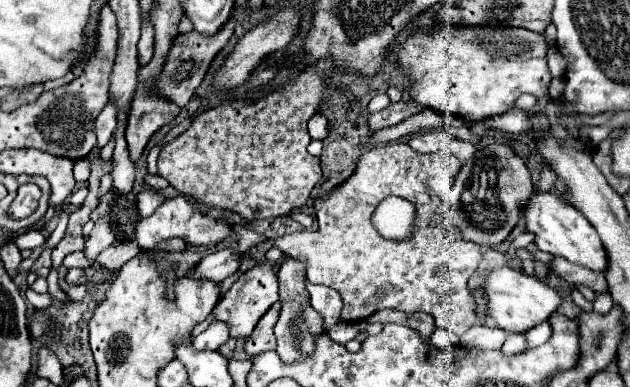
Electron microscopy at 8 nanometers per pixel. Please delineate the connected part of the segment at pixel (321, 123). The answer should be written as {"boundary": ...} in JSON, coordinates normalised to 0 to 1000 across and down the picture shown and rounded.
{"boundary":[[[503,289],[494,310],[490,310],[490,346],[497,362],[516,362],[522,351],[522,310],[516,295]]]}

